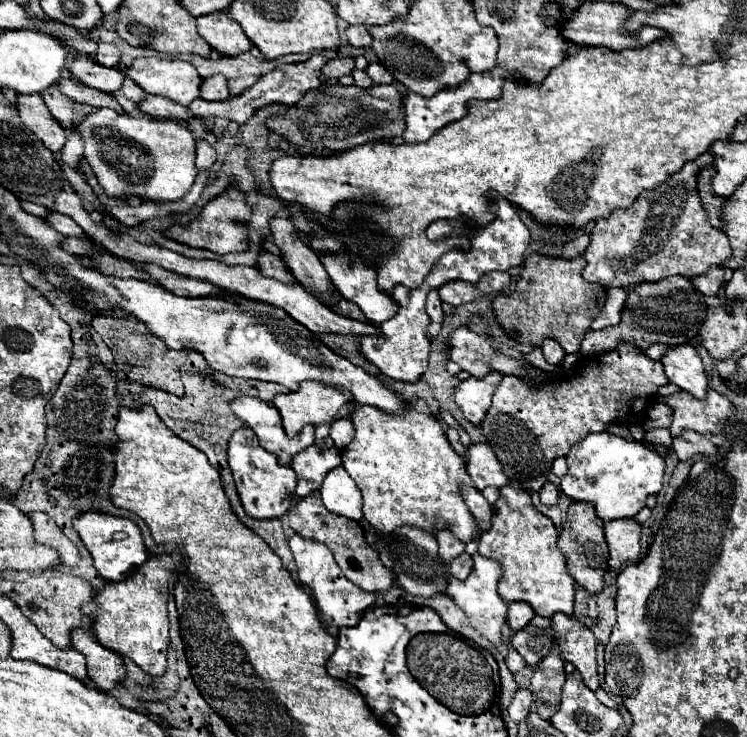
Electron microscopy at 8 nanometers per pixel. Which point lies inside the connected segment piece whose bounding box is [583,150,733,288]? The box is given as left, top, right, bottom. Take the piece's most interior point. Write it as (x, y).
(665, 232)

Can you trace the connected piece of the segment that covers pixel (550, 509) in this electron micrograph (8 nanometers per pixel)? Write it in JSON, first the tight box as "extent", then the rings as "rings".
{"extent":[531,492,563,526],"rings":[[[537,492],[531,494],[531,498],[533,498],[533,506],[535,506],[541,514],[545,514],[547,518],[551,518],[555,526],[561,526],[561,520],[563,520],[563,518],[561,518],[561,508],[559,508],[557,504],[555,504],[555,506],[545,506],[545,504],[541,504]]]}

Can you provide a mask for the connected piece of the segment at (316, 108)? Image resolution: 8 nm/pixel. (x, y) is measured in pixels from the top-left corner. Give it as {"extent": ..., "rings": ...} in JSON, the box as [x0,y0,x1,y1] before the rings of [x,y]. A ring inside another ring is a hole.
{"extent":[267,86,405,152],"rings":[[[327,86],[309,90],[297,104],[267,120],[271,132],[285,136],[289,142],[309,152],[341,152],[367,142],[391,140],[405,130],[405,108],[395,86]]]}

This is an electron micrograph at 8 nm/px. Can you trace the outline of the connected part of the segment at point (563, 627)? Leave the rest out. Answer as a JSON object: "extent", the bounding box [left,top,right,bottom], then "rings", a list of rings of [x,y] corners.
{"extent":[553,614,601,690],"rings":[[[555,614],[553,628],[555,628],[555,638],[559,640],[563,650],[563,658],[575,664],[575,668],[583,676],[583,682],[591,690],[597,690],[601,686],[601,680],[597,676],[597,660],[595,660],[597,640],[593,632],[575,616],[567,614]]]}

